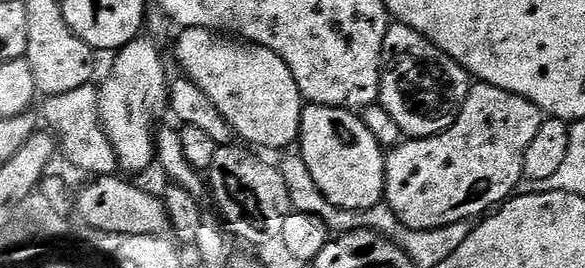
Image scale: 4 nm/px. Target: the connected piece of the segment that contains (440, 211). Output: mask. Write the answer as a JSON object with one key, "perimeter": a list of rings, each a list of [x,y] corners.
{"perimeter":[[[482,83],[472,84],[469,95],[465,99],[465,103],[459,112],[459,118],[457,118],[448,129],[441,131],[435,137],[404,139],[386,154],[385,191],[383,192],[385,204],[397,215],[400,226],[412,231],[449,227],[449,223],[461,223],[462,221],[471,221],[472,219],[482,218],[488,211],[502,206],[504,202],[518,190],[515,188],[518,187],[519,181],[522,182],[524,180],[523,168],[525,167],[525,151],[529,151],[529,143],[533,143],[534,137],[537,136],[537,131],[541,131],[544,120],[545,114],[543,110],[539,109],[529,99],[525,99],[521,95],[513,95],[501,87],[493,87],[492,85],[484,85]]]}

